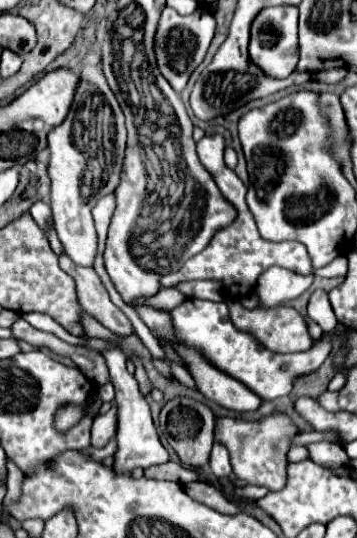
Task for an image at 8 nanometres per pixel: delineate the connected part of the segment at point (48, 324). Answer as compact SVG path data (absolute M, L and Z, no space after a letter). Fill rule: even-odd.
M38 312L24 313L21 315L21 318L26 320L36 329L54 333L57 337L69 344L81 347L83 346L83 339L81 337L71 335L47 314Z

